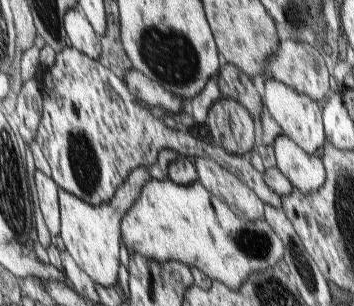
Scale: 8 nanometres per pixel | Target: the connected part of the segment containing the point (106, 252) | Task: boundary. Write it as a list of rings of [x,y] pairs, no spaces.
[[[141,166],[133,170],[127,181],[117,189],[114,197],[107,203],[96,206],[81,201],[77,196],[58,188],[58,208],[60,211],[60,235],[65,251],[71,256],[75,265],[91,279],[94,284],[111,287],[117,281],[119,267],[120,221],[128,208],[139,197],[141,188],[153,179],[147,168]]]

